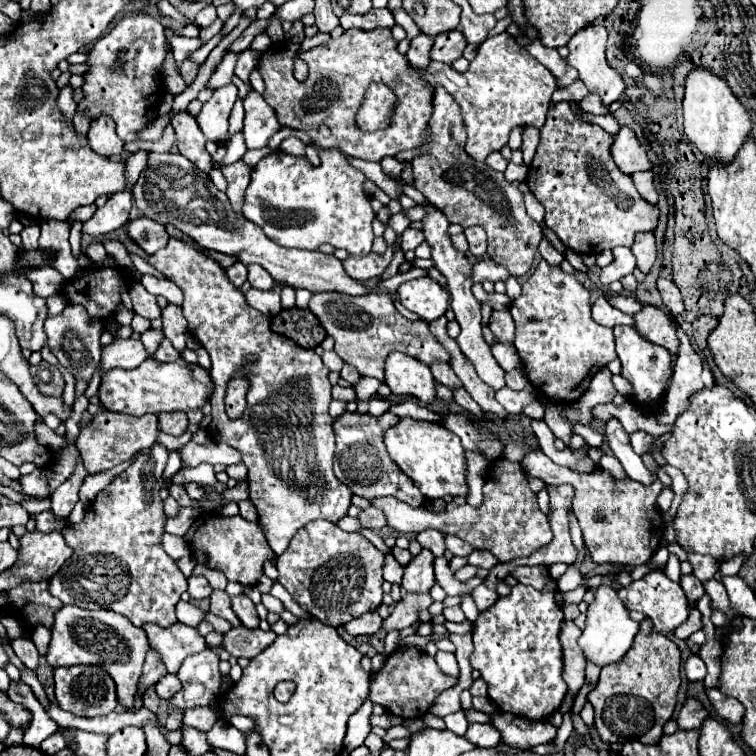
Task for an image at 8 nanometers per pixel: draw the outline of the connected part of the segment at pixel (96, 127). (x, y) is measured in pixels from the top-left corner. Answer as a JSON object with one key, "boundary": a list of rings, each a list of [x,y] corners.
{"boundary":[[[100,117],[100,119],[90,123],[88,141],[90,141],[90,147],[98,155],[104,155],[104,157],[120,155],[122,147],[124,147],[120,137],[116,135],[116,125],[110,117]]]}

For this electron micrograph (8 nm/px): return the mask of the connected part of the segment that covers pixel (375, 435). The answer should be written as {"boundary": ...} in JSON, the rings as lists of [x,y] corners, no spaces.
{"boundary":[[[346,411],[334,421],[334,433],[336,433],[336,457],[334,457],[334,475],[352,489],[354,495],[376,499],[384,495],[392,495],[398,501],[404,501],[412,507],[424,505],[426,497],[420,493],[420,489],[400,471],[396,465],[392,465],[392,459],[384,447],[384,431],[394,427],[400,417],[386,411],[380,417],[372,417],[370,413],[350,413]]]}

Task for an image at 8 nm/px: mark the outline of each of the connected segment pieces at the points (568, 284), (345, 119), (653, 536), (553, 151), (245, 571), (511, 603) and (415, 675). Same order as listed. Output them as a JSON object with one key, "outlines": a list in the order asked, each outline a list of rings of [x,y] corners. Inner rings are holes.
{"outlines":[[[[540,261],[528,283],[522,287],[522,295],[510,305],[512,319],[516,323],[514,347],[518,349],[520,359],[524,361],[528,381],[540,393],[542,399],[552,403],[570,405],[576,403],[588,389],[588,381],[610,361],[616,359],[614,335],[612,329],[598,325],[590,315],[590,293],[584,285],[578,283],[574,275],[564,273],[560,267],[550,267],[546,261]]],[[[348,29],[338,39],[330,39],[310,51],[302,51],[300,43],[292,43],[290,39],[272,43],[270,49],[262,53],[258,63],[258,71],[266,83],[264,99],[276,111],[282,127],[306,131],[318,147],[340,147],[356,159],[380,161],[386,155],[420,147],[430,139],[428,125],[432,117],[434,89],[420,77],[420,73],[416,73],[416,69],[410,67],[406,55],[398,53],[396,47],[398,41],[392,37],[390,29]],[[296,57],[304,59],[310,67],[310,75],[304,83],[296,81],[292,75]],[[374,81],[392,87],[398,97],[398,105],[388,129],[362,133],[356,127],[354,117],[364,99],[364,91]],[[320,125],[330,127],[332,135],[320,135]]],[[[532,451],[522,459],[522,467],[528,475],[542,479],[544,483],[570,483],[574,487],[574,505],[572,511],[578,517],[584,545],[590,551],[590,557],[596,565],[614,563],[614,565],[642,565],[658,549],[664,535],[662,511],[656,505],[656,497],[662,491],[662,483],[654,481],[650,487],[630,481],[620,489],[622,497],[616,497],[616,489],[604,489],[606,473],[596,469],[592,473],[574,473],[566,467],[552,463],[542,451]]],[[[560,101],[548,109],[546,125],[540,129],[540,145],[530,165],[528,187],[546,209],[544,215],[546,225],[560,237],[560,241],[568,249],[580,255],[598,255],[600,251],[614,249],[618,245],[630,247],[636,233],[654,231],[658,225],[658,215],[660,215],[658,207],[648,205],[648,201],[644,201],[636,191],[632,177],[624,175],[618,169],[618,165],[612,161],[612,153],[610,153],[612,139],[614,137],[606,133],[602,127],[586,123],[580,117],[576,117],[568,101]]],[[[204,513],[192,523],[184,539],[192,545],[194,553],[210,555],[208,565],[212,569],[222,571],[228,581],[238,581],[242,585],[256,585],[258,579],[264,575],[264,561],[276,561],[276,555],[268,549],[260,525],[254,521],[246,521],[240,515],[222,517],[218,513]]],[[[518,583],[510,595],[500,597],[490,609],[482,611],[474,623],[474,651],[470,655],[472,669],[478,669],[488,683],[488,697],[504,713],[528,719],[548,719],[558,711],[566,681],[562,679],[562,647],[558,641],[562,609],[554,601],[554,585],[536,591]]],[[[400,647],[394,653],[390,653],[384,661],[384,665],[374,673],[370,683],[370,695],[368,699],[372,703],[378,703],[386,709],[386,713],[402,717],[402,719],[416,719],[424,717],[426,711],[432,707],[434,699],[444,691],[458,683],[456,677],[450,677],[440,671],[434,657],[430,657],[426,651],[418,647]]]]}

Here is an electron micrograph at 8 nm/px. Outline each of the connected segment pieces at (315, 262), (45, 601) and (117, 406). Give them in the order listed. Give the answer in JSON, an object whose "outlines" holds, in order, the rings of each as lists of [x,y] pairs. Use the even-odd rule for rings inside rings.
{"outlines":[[[[150,153],[144,173],[132,187],[132,195],[136,207],[142,211],[144,217],[150,217],[160,225],[168,225],[168,223],[176,225],[184,235],[192,237],[202,249],[212,249],[224,255],[232,255],[244,265],[258,263],[276,281],[292,289],[308,289],[310,293],[336,291],[352,297],[370,293],[370,289],[364,283],[344,273],[342,261],[338,261],[334,255],[326,255],[320,251],[304,251],[304,249],[284,249],[282,245],[276,245],[274,241],[264,237],[264,231],[258,225],[252,225],[252,221],[248,221],[246,217],[238,215],[232,209],[226,193],[222,193],[222,201],[216,197],[214,193],[218,191],[216,185],[212,185],[212,201],[200,197],[202,183],[212,183],[212,181],[208,175],[196,169],[196,165],[192,165],[184,155]]],[[[24,581],[24,585],[6,591],[10,613],[18,619],[26,635],[38,623],[52,629],[54,613],[62,609],[62,601],[48,593],[48,581]]],[[[148,359],[138,365],[134,371],[112,369],[102,377],[100,383],[100,403],[108,411],[120,411],[128,415],[144,415],[144,413],[162,413],[162,411],[192,411],[200,409],[210,397],[214,383],[200,365],[186,363],[178,359],[174,363],[158,363],[156,359]]]]}

